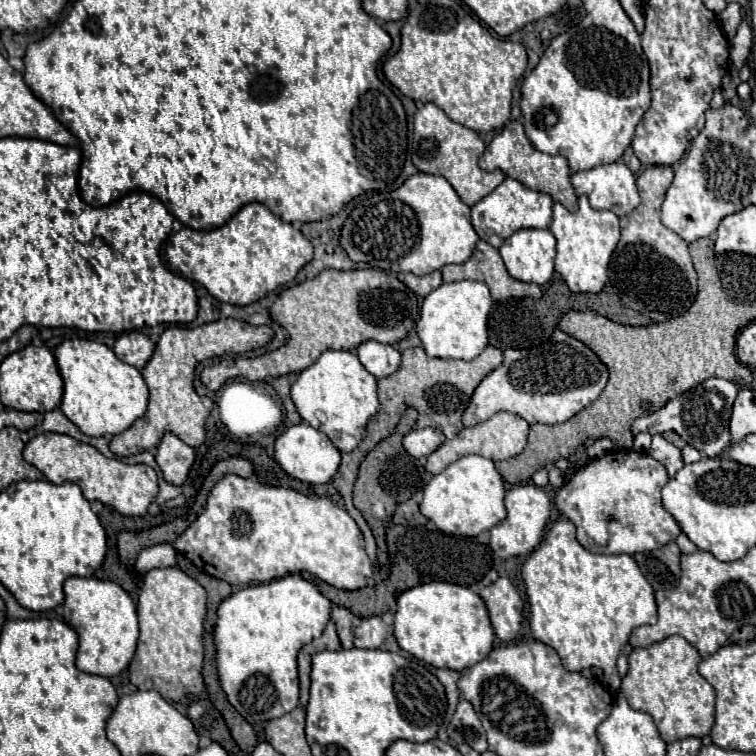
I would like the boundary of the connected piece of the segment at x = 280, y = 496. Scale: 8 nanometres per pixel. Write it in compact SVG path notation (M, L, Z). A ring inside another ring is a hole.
M236 474L224 476L212 488L206 510L172 546L196 568L232 586L310 572L334 588L358 590L372 576L362 532L346 510L328 498L308 498L292 488L266 486Z

